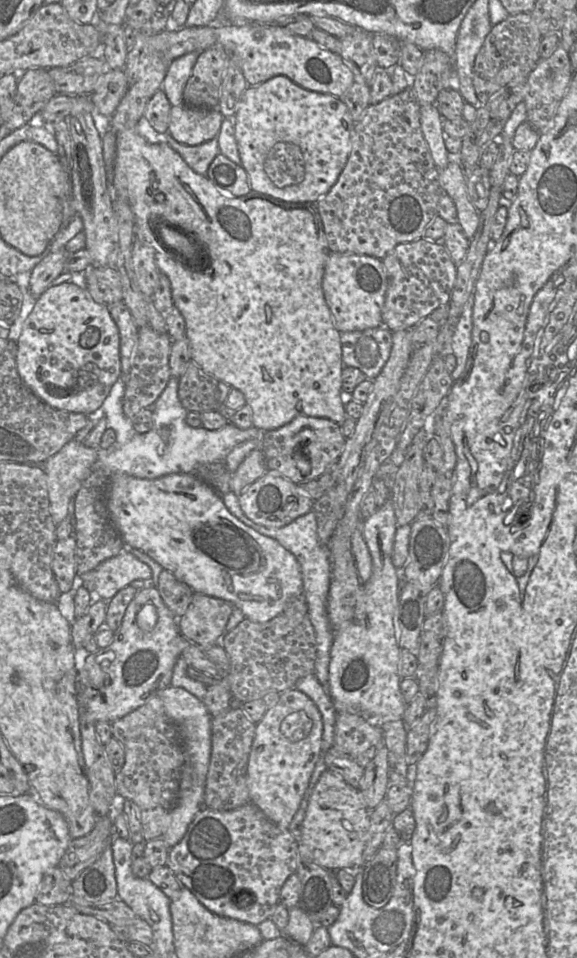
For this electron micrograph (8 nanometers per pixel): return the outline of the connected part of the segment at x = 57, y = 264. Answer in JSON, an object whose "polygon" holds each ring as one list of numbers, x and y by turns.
{"polygon":[[64,248,47,255,28,275,29,290,35,298,48,289,53,280,64,271,66,259,70,253]]}

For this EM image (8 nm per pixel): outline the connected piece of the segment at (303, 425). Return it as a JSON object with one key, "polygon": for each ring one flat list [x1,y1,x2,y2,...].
{"polygon":[[297,416,289,423,261,434,261,450,268,470,296,484,317,480,330,466,336,464,345,442,340,424,327,418,309,416]]}

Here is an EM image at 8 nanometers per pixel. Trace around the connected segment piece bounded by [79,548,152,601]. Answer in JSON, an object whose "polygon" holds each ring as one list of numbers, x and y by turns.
{"polygon":[[128,549,103,561,95,570,82,575,82,586,95,594,95,601,109,601,134,580,149,580,152,571]]}

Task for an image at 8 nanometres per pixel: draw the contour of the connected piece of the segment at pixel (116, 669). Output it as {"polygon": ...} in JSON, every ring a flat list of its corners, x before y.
{"polygon":[[157,588,138,590,125,611,120,628,114,632,111,644,91,653,101,656,112,651,115,656,111,662,104,660,100,664,110,683,97,689,97,694,88,701,86,720,113,723,171,686,174,665,187,642,178,629,177,618,165,605]]}

